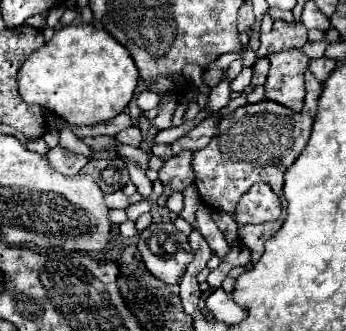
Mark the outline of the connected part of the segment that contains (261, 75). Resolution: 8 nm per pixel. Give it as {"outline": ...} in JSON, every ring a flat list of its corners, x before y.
{"outline":[[267,57,259,58,252,66,252,80,251,84,254,87,263,86,267,80,267,76,270,69,270,62]]}

